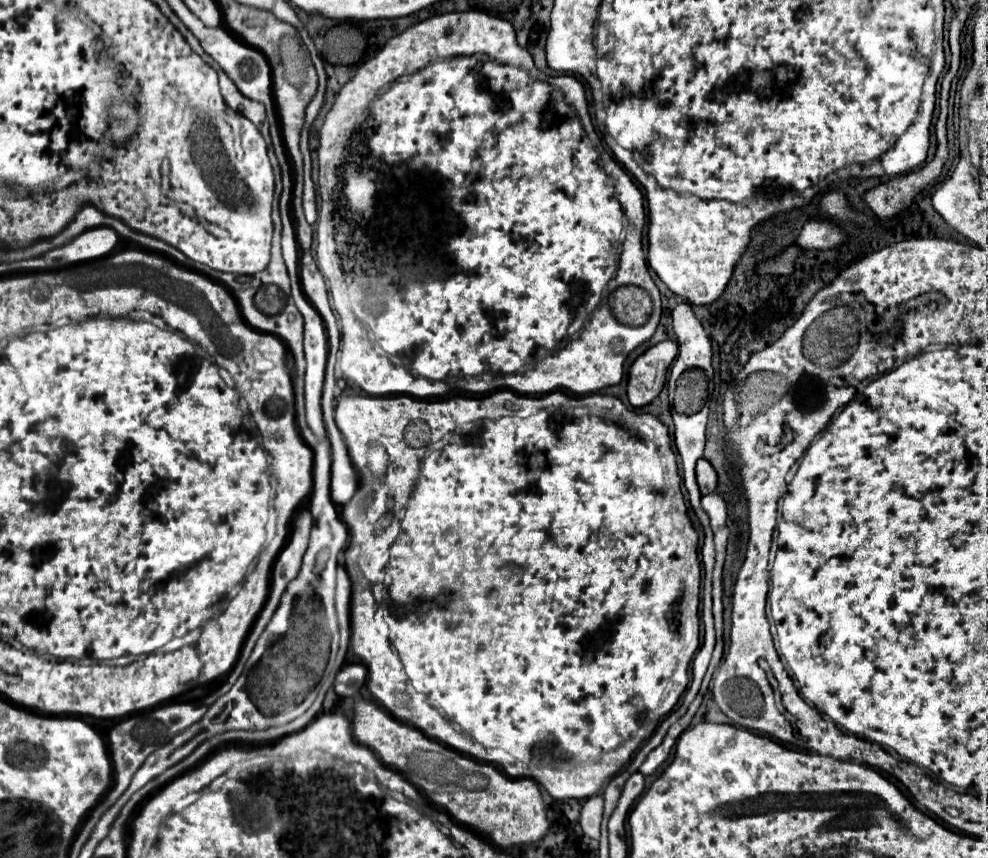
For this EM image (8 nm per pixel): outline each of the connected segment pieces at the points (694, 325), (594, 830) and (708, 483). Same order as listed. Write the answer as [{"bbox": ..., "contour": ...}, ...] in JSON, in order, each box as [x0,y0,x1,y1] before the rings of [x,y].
[{"bbox":[672,303,712,375],"contour":[[[680,303],[674,311],[672,311],[672,325],[674,325],[674,333],[676,333],[676,343],[678,343],[678,355],[672,363],[672,369],[674,365],[680,369],[706,369],[708,375],[712,375],[712,343],[708,339],[708,335],[704,333],[700,321],[696,319],[692,307],[688,303]]]},{"bbox":[580,795,604,839],"contour":[[[594,795],[594,797],[590,797],[590,799],[582,805],[580,825],[582,825],[582,831],[584,831],[588,837],[592,837],[592,839],[598,839],[598,837],[600,837],[602,805],[604,805],[602,795]]]},{"bbox":[696,459,716,495],"contour":[[[700,459],[696,463],[696,481],[698,481],[698,487],[700,487],[700,495],[714,493],[714,489],[716,489],[716,471],[706,459]]]}]

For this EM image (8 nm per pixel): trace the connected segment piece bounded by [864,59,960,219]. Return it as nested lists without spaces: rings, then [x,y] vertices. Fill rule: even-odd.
[[[952,59],[950,60],[950,67],[946,74],[943,76],[941,81],[941,90],[939,92],[939,115],[938,121],[936,121],[936,127],[934,127],[934,133],[936,133],[936,141],[938,141],[938,147],[936,147],[936,155],[934,155],[934,159],[930,161],[930,163],[926,163],[922,169],[916,169],[916,171],[912,171],[912,173],[908,173],[908,175],[900,175],[900,177],[896,177],[896,179],[890,179],[890,181],[886,181],[886,183],[882,183],[882,185],[878,185],[876,189],[870,189],[870,191],[866,191],[864,193],[864,201],[870,205],[870,209],[876,213],[876,217],[880,217],[880,219],[890,219],[890,217],[894,217],[896,213],[900,213],[902,209],[906,209],[910,203],[912,203],[912,199],[926,187],[926,185],[930,185],[930,183],[934,183],[936,179],[938,179],[938,175],[942,173],[942,167],[944,167],[944,163],[946,163],[946,159],[948,159],[948,141],[947,141],[947,118],[948,118],[948,109],[949,109],[949,92],[951,88],[951,83],[955,75],[958,73],[960,67],[960,61],[958,61],[958,69],[954,71],[954,75],[950,75],[950,69],[952,69]]]

